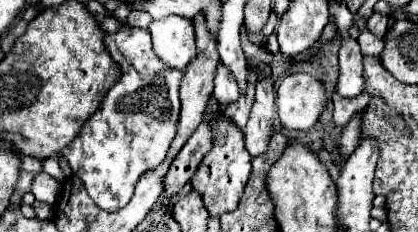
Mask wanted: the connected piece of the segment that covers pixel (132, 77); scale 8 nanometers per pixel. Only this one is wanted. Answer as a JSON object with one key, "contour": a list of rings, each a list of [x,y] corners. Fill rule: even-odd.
{"contour":[[[122,26],[114,34],[104,34],[104,48],[120,66],[120,80],[106,92],[100,108],[84,122],[78,136],[60,150],[72,174],[76,174],[94,204],[106,212],[124,208],[138,178],[156,168],[176,136],[180,100],[178,88],[182,72],[166,66],[152,50],[148,30]]]}

